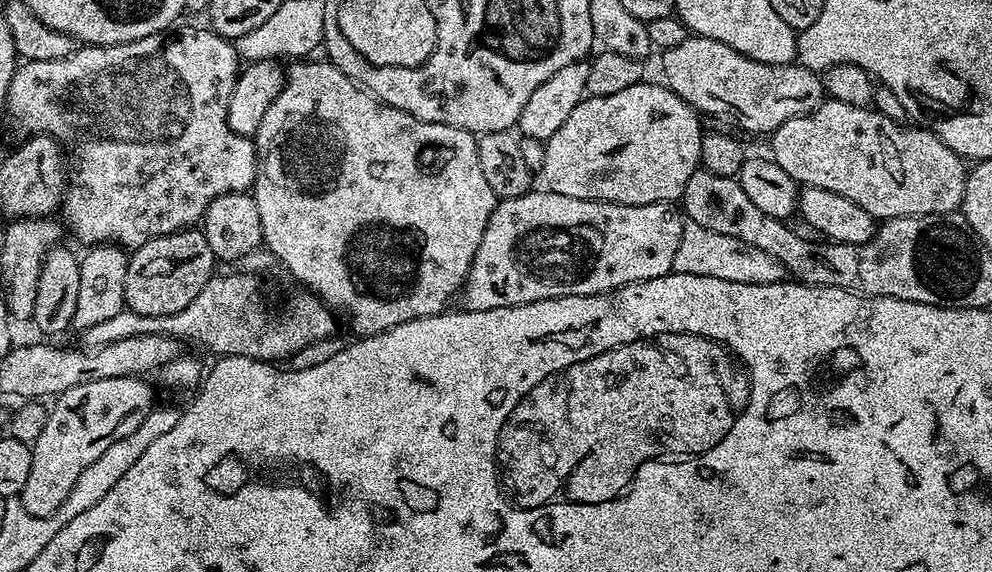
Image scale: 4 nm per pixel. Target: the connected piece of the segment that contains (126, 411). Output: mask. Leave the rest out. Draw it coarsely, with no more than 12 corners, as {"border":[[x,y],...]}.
{"border":[[140,376],[55,397],[18,497],[54,514],[154,407]]}

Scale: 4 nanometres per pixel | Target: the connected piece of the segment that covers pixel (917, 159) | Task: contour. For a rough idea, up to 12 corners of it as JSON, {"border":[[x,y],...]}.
{"border":[[825,99],[771,133],[797,185],[880,222],[957,211],[965,161]]}

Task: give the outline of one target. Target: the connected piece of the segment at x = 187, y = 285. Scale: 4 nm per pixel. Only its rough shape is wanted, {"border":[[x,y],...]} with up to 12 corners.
{"border":[[195,227],[128,257],[125,309],[186,310],[217,271]]}

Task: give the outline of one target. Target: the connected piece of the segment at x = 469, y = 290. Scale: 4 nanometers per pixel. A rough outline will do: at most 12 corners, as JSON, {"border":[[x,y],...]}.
{"border":[[503,198],[463,311],[667,276],[671,203]]}

